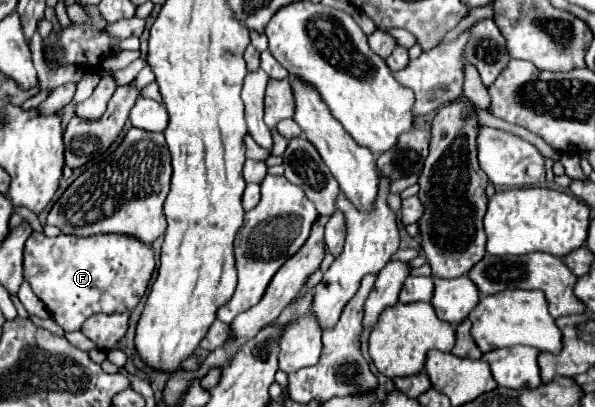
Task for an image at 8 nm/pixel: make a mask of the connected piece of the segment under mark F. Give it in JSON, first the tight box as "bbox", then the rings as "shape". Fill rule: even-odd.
{"bbox":[23,232,155,330],"shape":[[[33,232],[25,242],[25,260],[23,260],[23,276],[31,284],[37,298],[45,304],[53,320],[65,330],[79,330],[81,324],[93,314],[115,314],[115,312],[131,312],[137,302],[143,298],[147,290],[147,282],[153,274],[155,258],[147,244],[137,238],[121,236],[121,234],[97,234],[89,238],[81,236],[55,236],[47,238],[41,232]]]}

